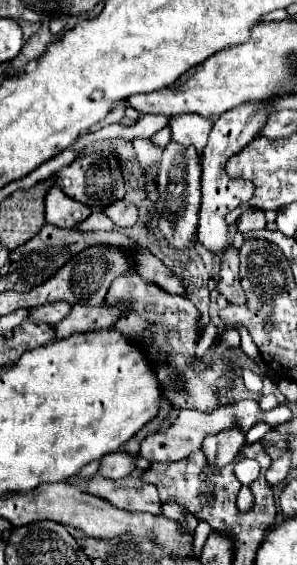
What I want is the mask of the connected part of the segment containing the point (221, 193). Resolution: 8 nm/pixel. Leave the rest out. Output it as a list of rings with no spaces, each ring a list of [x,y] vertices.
[[[267,98],[261,102],[245,102],[243,106],[237,106],[233,110],[227,110],[225,114],[221,114],[215,124],[213,130],[209,134],[209,142],[203,148],[203,180],[201,180],[201,190],[203,190],[203,204],[201,204],[201,212],[199,212],[199,230],[197,230],[197,240],[211,252],[211,254],[219,254],[225,250],[227,246],[227,234],[229,234],[229,226],[225,222],[225,216],[237,208],[239,204],[249,202],[249,196],[253,196],[253,182],[249,180],[233,180],[225,174],[225,162],[237,154],[237,150],[243,150],[245,144],[249,144],[253,138],[257,138],[261,134],[261,130],[265,128],[265,122],[269,120],[269,104],[275,98]]]

